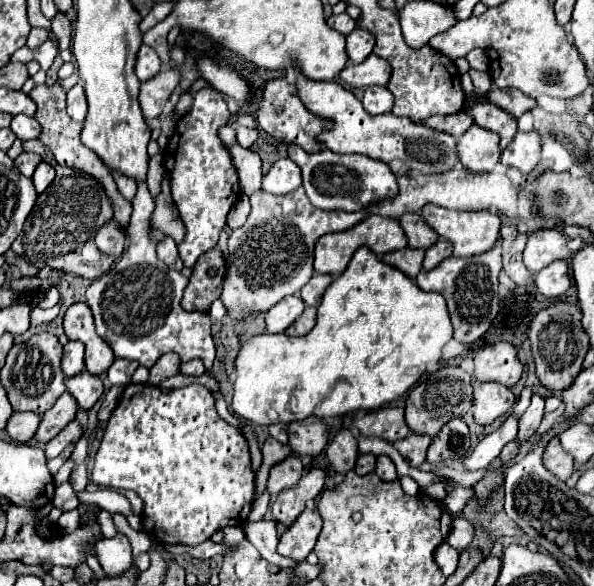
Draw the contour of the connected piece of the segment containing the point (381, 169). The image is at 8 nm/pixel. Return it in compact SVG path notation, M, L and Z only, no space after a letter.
M287 145L287 155L303 171L303 187L309 201L319 209L343 209L343 211L363 211L371 203L399 195L397 177L389 171L387 163L371 159L367 155L339 155L329 149L319 153L307 153L299 145Z

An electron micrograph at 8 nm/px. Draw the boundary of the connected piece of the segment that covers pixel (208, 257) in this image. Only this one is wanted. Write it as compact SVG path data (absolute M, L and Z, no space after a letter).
M215 247L203 253L193 267L189 285L185 287L185 293L181 299L183 309L207 313L211 303L221 297L225 275L227 275L227 265L221 251Z

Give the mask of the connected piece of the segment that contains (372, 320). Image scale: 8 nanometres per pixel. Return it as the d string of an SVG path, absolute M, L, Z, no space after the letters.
M362 246L355 251L347 269L327 287L317 309L317 323L309 335L289 337L285 333L263 333L243 343L235 361L237 379L231 409L255 425L291 423L311 415L327 419L353 409L381 409L403 397L425 373L427 363L441 359L441 349L451 337L453 325L443 295L423 291L403 271L383 263L371 249Z

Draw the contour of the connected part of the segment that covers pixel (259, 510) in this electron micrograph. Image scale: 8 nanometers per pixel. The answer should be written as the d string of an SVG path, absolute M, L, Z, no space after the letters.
M263 491L255 503L253 503L253 509L251 509L251 515L249 519L261 519L265 513L267 513L267 507L269 507L269 491Z

